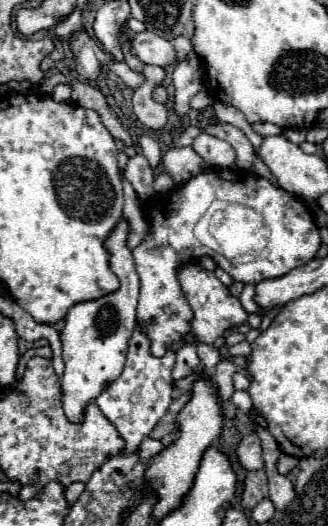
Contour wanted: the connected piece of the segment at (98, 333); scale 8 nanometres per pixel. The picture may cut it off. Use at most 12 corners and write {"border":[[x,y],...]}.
{"border":[[121,221],[105,243],[121,287],[73,305],[61,331],[67,419],[121,375],[139,275]]}

